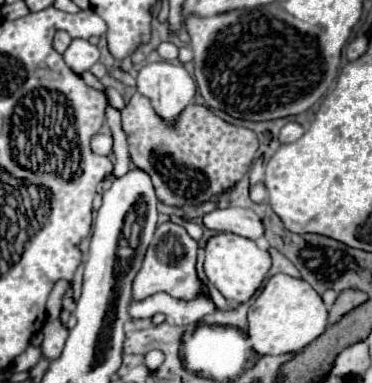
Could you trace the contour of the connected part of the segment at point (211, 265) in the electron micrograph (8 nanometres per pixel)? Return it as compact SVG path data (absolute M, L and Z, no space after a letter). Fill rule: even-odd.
M216 234L206 242L206 260L204 260L204 272L208 276L208 282L214 284L226 300L234 300L238 304L248 302L256 290L262 286L262 280L266 278L270 270L270 254L254 240L236 236L236 234Z

